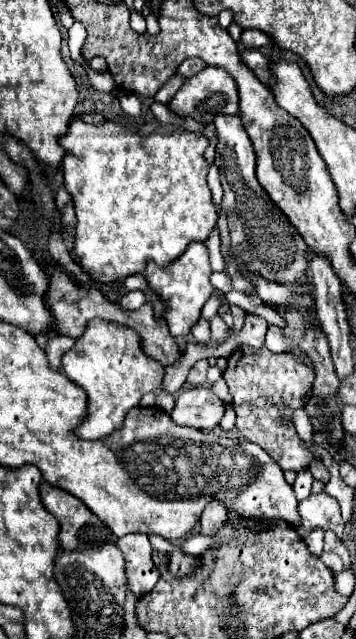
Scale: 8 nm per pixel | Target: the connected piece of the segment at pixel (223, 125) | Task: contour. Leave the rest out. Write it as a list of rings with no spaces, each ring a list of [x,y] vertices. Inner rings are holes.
[[[218,115],[214,117],[214,127],[218,135],[216,145],[216,167],[220,169],[220,181],[224,189],[222,207],[228,215],[228,227],[232,237],[232,253],[238,257],[240,265],[246,265],[250,273],[262,275],[276,283],[306,283],[306,255],[310,253],[304,239],[296,233],[288,217],[276,209],[270,197],[264,193],[256,179],[256,155],[250,137],[238,115]]]

